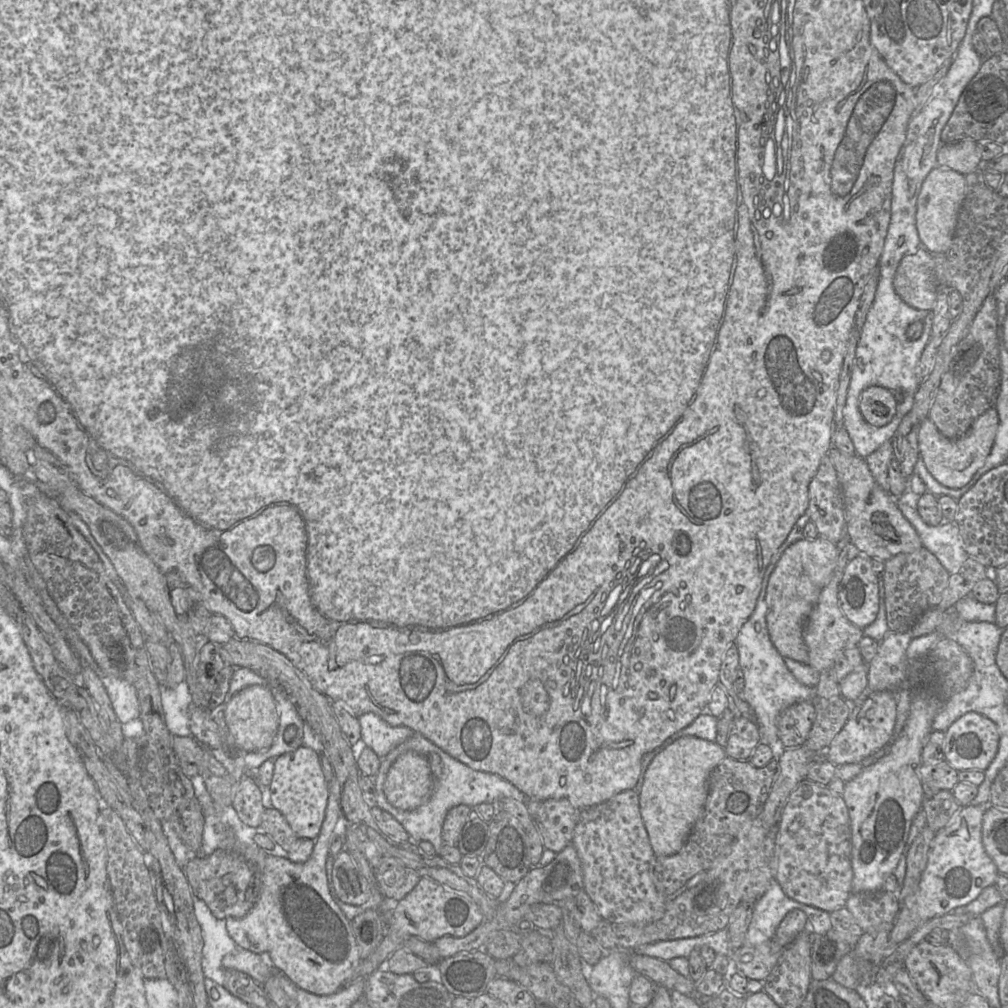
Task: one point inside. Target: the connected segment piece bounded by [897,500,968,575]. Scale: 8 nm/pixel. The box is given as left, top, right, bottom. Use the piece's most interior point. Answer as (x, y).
(944, 541)

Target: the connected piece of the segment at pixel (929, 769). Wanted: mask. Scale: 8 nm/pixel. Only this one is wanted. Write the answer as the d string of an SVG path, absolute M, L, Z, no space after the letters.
M944 760L934 765L921 764L918 773L924 794L952 791L959 782L958 771Z

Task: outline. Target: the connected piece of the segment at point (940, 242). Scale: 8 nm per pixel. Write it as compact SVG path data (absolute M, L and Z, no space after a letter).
M935 167L925 178L917 199L916 227L922 247L930 253L947 253L951 247L965 195L965 175L948 167Z

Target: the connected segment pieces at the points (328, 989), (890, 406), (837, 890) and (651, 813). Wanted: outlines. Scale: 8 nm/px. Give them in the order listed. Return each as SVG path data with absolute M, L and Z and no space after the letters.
M336 777L332 778L331 781L328 782L328 803L326 807L325 812L325 818L323 821L323 824L321 826L320 832L317 836L317 838L314 840L315 844L313 847L313 851L309 857L309 859L304 863L294 863L284 856L280 856L280 851L283 850L264 850L260 847L258 847L255 843L251 845L242 845L239 844L239 842L236 841L235 836L233 832L230 830L229 827L222 825L222 828L219 830L219 849L223 851L228 851L234 854L238 854L239 856L242 856L249 864L253 865L254 867L258 868L262 875L262 888L260 891L260 895L258 897L257 902L253 906L253 908L242 918L233 918L229 917L226 919L226 930L229 934L229 936L233 939L233 941L237 944L237 946L247 949L249 951L252 951L254 953L260 954L265 956L268 961L274 966L274 968L277 971L282 972L288 979L290 979L299 989L302 989L308 993L314 994L314 995L330 995L338 990L340 990L342 987L347 985L353 978L354 978L354 972L356 968L358 967L360 963L360 956L359 956L359 950L356 943L356 940L354 938L350 921L345 917L345 915L342 913L341 909L337 906L337 904L334 902L328 888L327 884L327 876L326 876L326 860L329 855L329 842L330 837L333 833L334 827L335 828L335 834L338 835L345 835L345 832L348 829L348 826L350 825L348 821L344 818L341 811L340 806L340 783Z
M869 386L859 398L859 410L865 421L876 427L887 425L895 416L895 394L880 386Z
M802 780L790 794L776 834L773 878L791 899L828 913L845 907L851 895L851 827L842 795L811 780Z
M684 736L663 748L651 760L639 793L639 807L656 856L674 855L682 849L702 814L710 773L726 756L724 747L716 742Z

